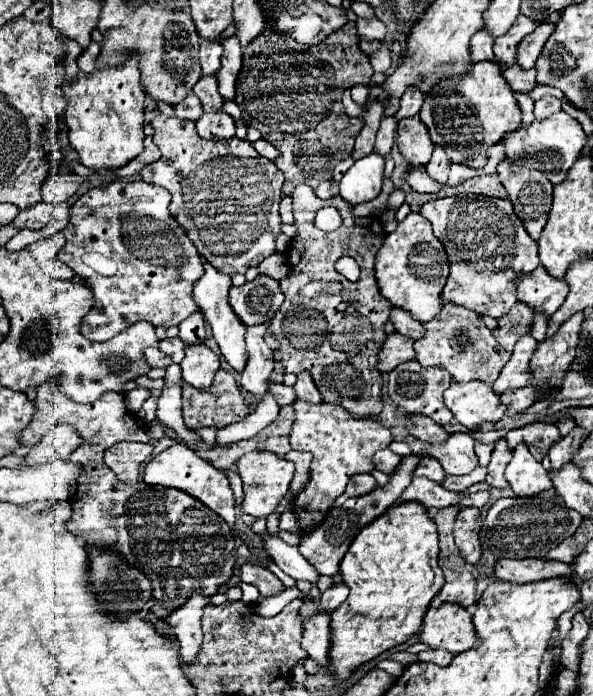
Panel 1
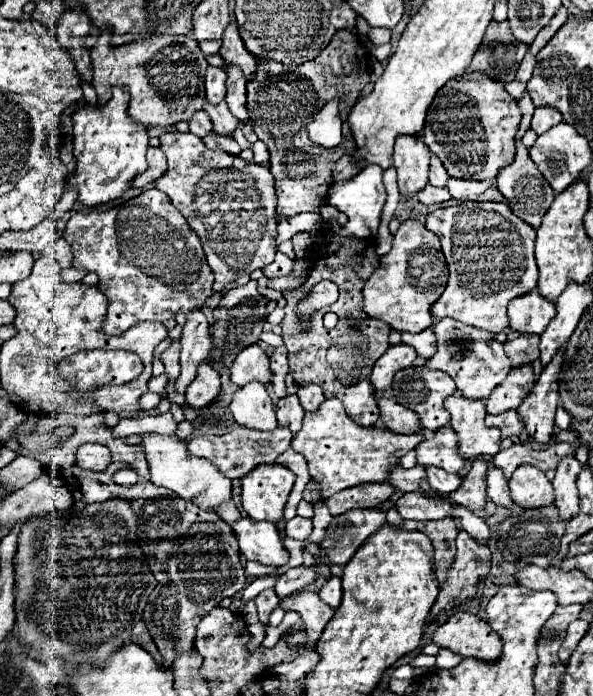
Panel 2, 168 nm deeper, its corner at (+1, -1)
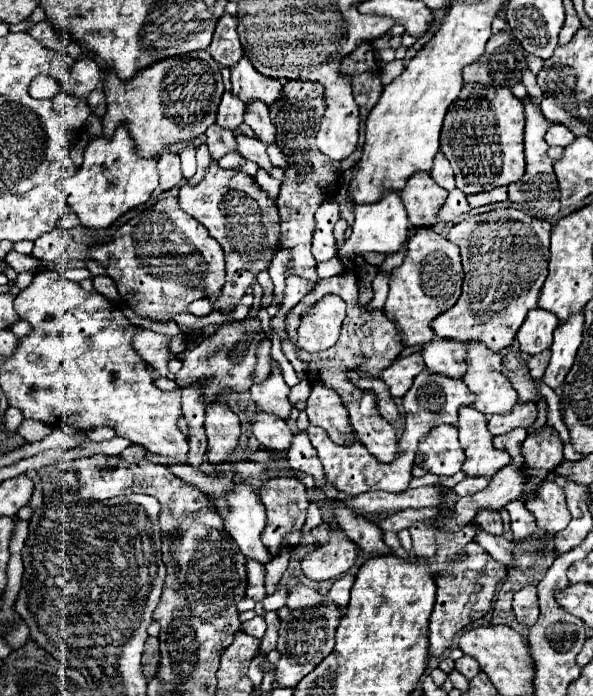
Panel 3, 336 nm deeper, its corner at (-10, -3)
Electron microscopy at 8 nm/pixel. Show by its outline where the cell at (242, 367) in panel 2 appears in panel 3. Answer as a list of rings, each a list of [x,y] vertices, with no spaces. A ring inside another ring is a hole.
[[[272,362],[272,372],[270,372],[268,380],[262,382],[262,384],[254,384],[250,388],[250,394],[252,394],[252,400],[256,402],[256,406],[262,412],[274,414],[282,420],[286,420],[292,412],[292,402],[288,400],[290,388],[286,386],[282,372],[280,372],[276,362]]]

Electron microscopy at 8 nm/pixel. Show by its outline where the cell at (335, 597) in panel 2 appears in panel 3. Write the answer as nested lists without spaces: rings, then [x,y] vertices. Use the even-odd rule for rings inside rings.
[[[344,574],[342,578],[338,578],[332,586],[332,590],[328,592],[328,598],[334,600],[342,610],[348,606],[348,600],[350,600],[350,588],[354,584],[354,576],[352,574]]]

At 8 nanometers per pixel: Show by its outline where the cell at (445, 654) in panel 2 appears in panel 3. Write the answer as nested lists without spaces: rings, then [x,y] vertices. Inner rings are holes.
[[[462,656],[460,660],[456,660],[456,670],[458,670],[462,676],[466,676],[468,680],[472,680],[472,676],[476,676],[476,672],[480,672],[480,666],[478,666],[478,662],[476,662],[474,658]]]

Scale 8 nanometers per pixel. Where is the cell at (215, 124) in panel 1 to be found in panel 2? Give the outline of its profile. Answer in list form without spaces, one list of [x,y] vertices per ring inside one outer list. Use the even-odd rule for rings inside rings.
[[[209,132],[205,138],[203,138],[203,144],[211,150],[223,150],[223,152],[229,152],[229,154],[239,154],[241,152],[241,146],[229,136],[229,134],[215,134],[215,132]]]

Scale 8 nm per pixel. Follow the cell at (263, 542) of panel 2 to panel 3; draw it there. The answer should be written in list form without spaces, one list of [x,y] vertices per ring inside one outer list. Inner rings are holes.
[[[236,480],[226,492],[226,506],[228,514],[224,516],[224,530],[234,538],[242,554],[246,558],[260,560],[262,564],[270,562],[272,556],[260,540],[266,526],[266,514],[256,490],[250,484]]]

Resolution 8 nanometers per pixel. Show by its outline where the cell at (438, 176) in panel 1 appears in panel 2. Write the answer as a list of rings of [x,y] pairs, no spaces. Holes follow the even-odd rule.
[[[431,154],[431,168],[429,168],[429,184],[433,184],[433,186],[445,186],[445,182],[449,180],[449,174],[447,174],[447,170],[445,170],[445,166],[443,166],[443,162],[435,156],[435,154]]]

